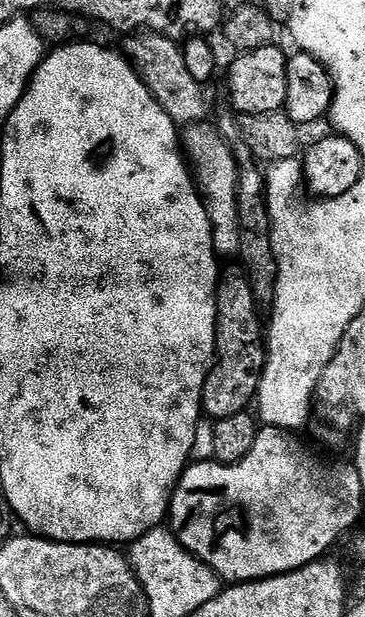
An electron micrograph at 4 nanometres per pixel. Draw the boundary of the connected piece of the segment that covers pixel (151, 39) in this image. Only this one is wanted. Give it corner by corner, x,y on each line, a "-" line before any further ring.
139,32
125,38
125,56
131,65
138,70
139,77
148,87
148,91
160,103
162,110
174,120
175,125
185,127
196,125
207,120
210,105
206,102
204,85
196,81
188,71
182,54
183,46
159,33

